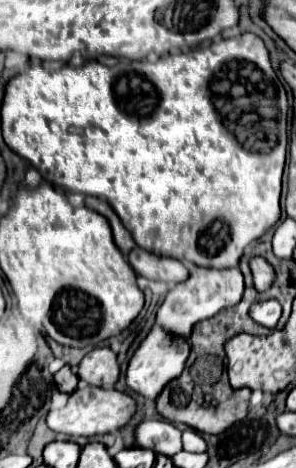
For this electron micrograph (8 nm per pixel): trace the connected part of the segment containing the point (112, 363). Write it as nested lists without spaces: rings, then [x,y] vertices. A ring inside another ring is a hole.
[[[98,347],[88,353],[78,369],[78,377],[96,387],[114,387],[120,377],[120,367],[116,361],[116,353],[108,347]]]

